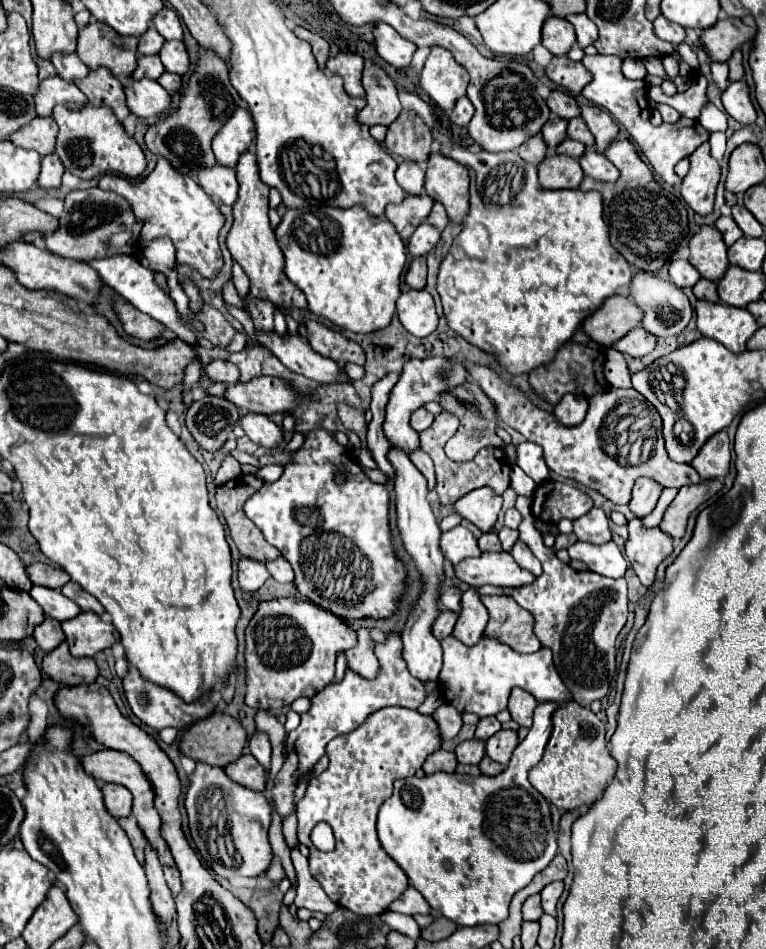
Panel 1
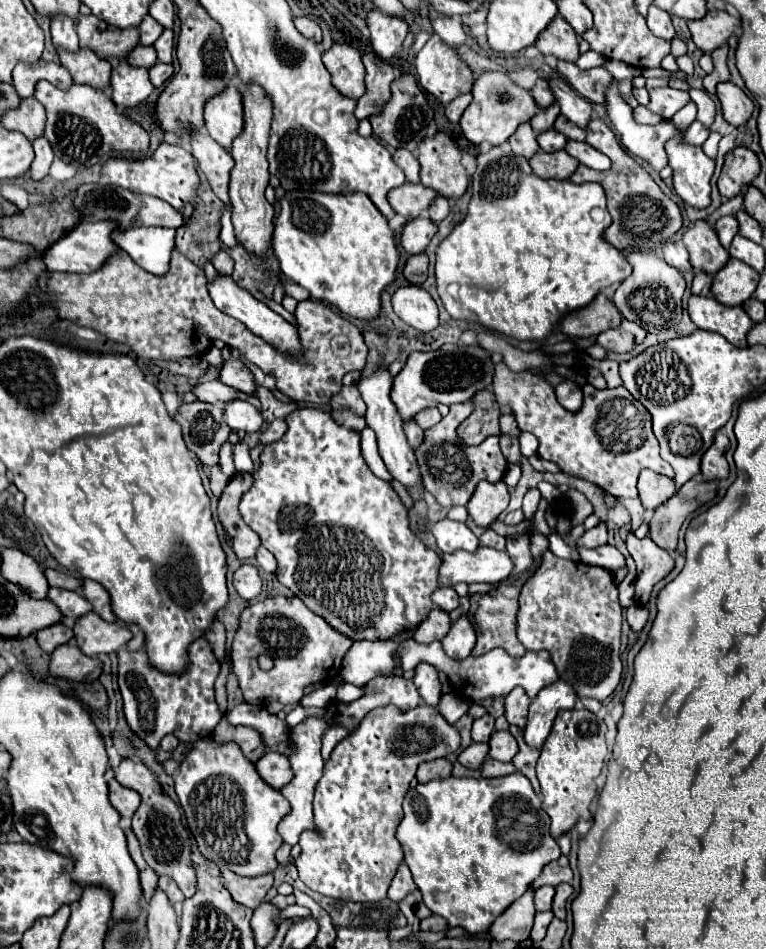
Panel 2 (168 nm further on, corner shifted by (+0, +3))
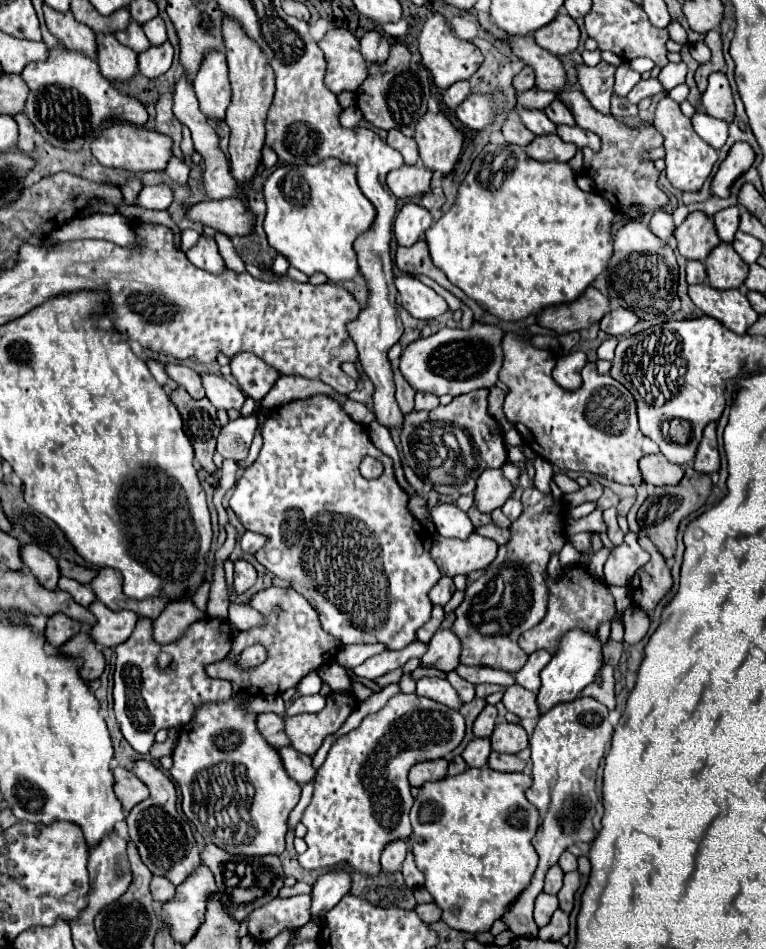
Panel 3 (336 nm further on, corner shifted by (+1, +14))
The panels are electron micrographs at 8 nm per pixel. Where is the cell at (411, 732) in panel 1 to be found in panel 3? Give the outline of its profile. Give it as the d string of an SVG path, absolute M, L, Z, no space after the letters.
M396 694L380 712L366 716L358 728L340 736L330 748L326 762L316 772L312 802L300 820L308 828L304 838L308 850L298 856L300 866L306 870L352 866L366 876L380 872L380 852L384 844L412 834L408 820L408 812L412 808L408 770L416 762L436 760L450 754L462 742L464 730L466 726L460 712L452 712L452 708L444 708L444 704L436 704L434 700L416 694Z

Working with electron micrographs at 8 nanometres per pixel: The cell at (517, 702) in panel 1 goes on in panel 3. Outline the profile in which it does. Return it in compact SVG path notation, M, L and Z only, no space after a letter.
M518 684L506 688L502 702L504 702L506 710L516 714L518 718L538 718L540 716L536 694Z

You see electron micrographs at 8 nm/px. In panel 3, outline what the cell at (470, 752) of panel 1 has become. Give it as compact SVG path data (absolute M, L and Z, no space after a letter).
M474 738L462 752L462 758L470 768L482 768L488 762L492 748L490 748L490 738Z

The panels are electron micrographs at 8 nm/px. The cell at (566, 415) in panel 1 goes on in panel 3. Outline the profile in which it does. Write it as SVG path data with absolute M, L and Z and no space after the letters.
M576 350L576 352L570 352L566 356L562 356L552 372L554 380L566 388L566 390L576 390L582 386L582 376L580 376L580 370L584 368L586 364L586 354L582 350Z

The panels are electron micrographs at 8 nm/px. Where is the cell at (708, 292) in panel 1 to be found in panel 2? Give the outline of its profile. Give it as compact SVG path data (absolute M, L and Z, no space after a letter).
M695 273L695 279L693 279L693 295L711 295L711 283L713 283L713 277L709 273Z

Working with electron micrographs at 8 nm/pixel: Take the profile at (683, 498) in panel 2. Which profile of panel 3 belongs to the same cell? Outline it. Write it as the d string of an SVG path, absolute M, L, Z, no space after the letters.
M688 468L686 476L676 486L652 488L650 496L638 508L638 524L640 524L640 528L646 530L646 536L654 542L658 552L668 562L674 558L674 552L676 552L676 532L678 532L678 526L680 526L682 518L690 516L700 506L704 506L704 502L708 500L710 492L712 492L710 476L708 474L700 474L700 472L692 470L692 468Z

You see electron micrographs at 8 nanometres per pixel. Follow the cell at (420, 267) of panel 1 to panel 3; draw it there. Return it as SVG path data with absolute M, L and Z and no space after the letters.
M418 240L414 246L404 248L398 246L396 250L396 266L406 272L406 274L426 274L428 278L436 280L440 286L444 286L446 290L450 290L456 298L460 298L464 304L468 304L476 316L476 320L480 320L485 314L484 310L470 300L464 292L460 292L460 288L456 288L454 284L450 284L450 280L444 276L444 272L440 268L434 266L434 262L430 260L430 252L428 252L428 244L424 240Z

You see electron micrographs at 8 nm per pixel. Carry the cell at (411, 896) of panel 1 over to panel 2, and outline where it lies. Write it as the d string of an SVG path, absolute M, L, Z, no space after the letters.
M403 863L403 865L399 867L399 871L397 871L391 887L389 887L389 899L395 901L395 903L399 903L399 901L403 901L409 893L413 893L415 889L417 889L417 885L415 885L415 881L413 881L413 875L411 875L411 871L409 871L409 869L405 867L405 863Z

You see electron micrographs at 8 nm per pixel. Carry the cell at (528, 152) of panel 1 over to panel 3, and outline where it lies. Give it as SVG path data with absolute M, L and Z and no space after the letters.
M516 116L506 118L506 122L502 126L502 136L508 144L516 144L516 146L526 146L528 142L534 140L534 134L528 132L528 128L524 128L524 124L520 124L520 120Z

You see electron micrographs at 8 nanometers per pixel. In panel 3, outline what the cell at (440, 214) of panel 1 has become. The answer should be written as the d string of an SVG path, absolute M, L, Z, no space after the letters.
M436 180L434 188L432 188L428 194L424 194L424 196L420 198L420 206L424 206L426 210L434 210L434 208L440 208L442 204L444 204L444 194L442 194L440 182Z

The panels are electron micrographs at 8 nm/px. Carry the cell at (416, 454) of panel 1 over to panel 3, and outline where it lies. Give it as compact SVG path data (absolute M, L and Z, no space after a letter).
M392 366L392 374L394 374L394 386L396 386L396 402L398 402L400 410L402 410L402 414L408 414L408 412L414 410L414 394L416 394L416 390L404 380L398 366Z

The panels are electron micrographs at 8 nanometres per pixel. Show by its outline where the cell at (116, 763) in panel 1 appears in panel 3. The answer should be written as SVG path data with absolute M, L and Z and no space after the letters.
M140 760L132 766L132 772L148 786L150 796L132 808L126 822L130 828L130 840L136 844L142 862L154 876L168 878L174 886L182 884L188 878L188 872L200 864L200 852L192 836L188 818L176 810L176 788L172 780L156 768L152 762Z

